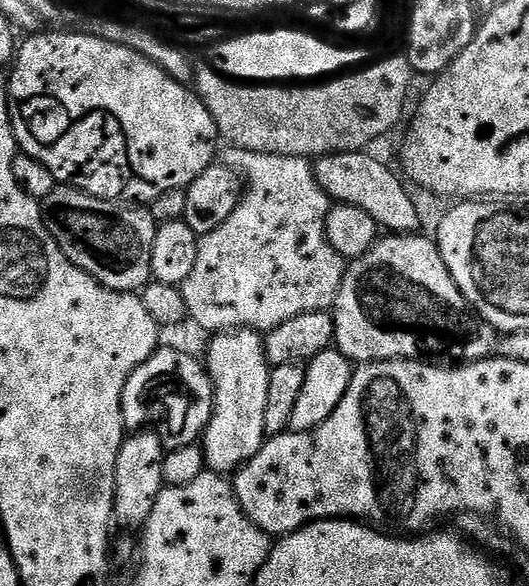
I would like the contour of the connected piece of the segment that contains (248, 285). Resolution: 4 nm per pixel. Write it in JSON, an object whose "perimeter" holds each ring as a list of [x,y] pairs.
{"perimeter":[[[232,147],[226,148],[226,150],[225,157],[223,153],[224,164],[242,174],[247,184],[244,186],[241,202],[237,204],[235,211],[231,211],[231,215],[227,215],[227,219],[223,223],[219,223],[219,227],[215,227],[215,231],[204,234],[197,242],[195,267],[191,271],[191,275],[187,275],[187,279],[179,286],[185,300],[188,320],[190,322],[193,320],[199,328],[206,329],[209,335],[216,335],[231,329],[268,331],[287,323],[287,319],[295,319],[295,315],[323,313],[332,310],[339,295],[339,287],[343,283],[347,261],[346,258],[339,255],[339,251],[335,251],[335,247],[331,247],[331,243],[327,243],[325,220],[331,208],[331,199],[317,182],[317,176],[313,173],[313,165],[303,157],[267,155],[259,151],[247,151],[246,149],[234,149]]]}

